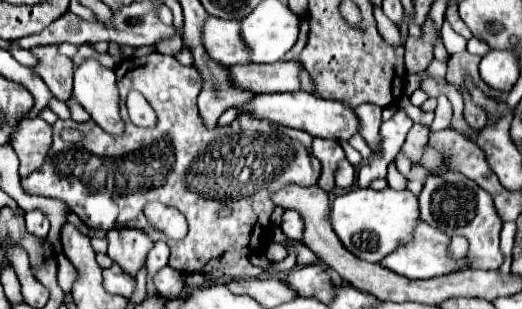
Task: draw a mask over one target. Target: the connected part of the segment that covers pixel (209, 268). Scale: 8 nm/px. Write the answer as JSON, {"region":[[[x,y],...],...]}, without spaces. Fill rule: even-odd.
{"region":[[[152,52],[138,58],[126,58],[122,60],[114,72],[116,72],[116,84],[120,90],[120,116],[124,120],[124,132],[118,136],[106,134],[94,120],[88,120],[84,124],[74,120],[56,120],[52,126],[54,142],[50,148],[50,154],[42,168],[32,172],[30,176],[22,178],[22,188],[26,194],[46,196],[64,202],[74,214],[80,216],[80,220],[94,230],[112,230],[112,228],[140,228],[150,234],[152,240],[164,240],[170,247],[168,264],[180,272],[222,272],[228,278],[248,278],[248,276],[260,276],[264,270],[256,268],[248,262],[248,256],[268,244],[270,238],[270,214],[274,210],[274,204],[270,196],[288,184],[298,186],[314,186],[320,176],[320,162],[310,154],[312,136],[302,130],[292,130],[284,126],[276,126],[272,122],[256,120],[248,114],[238,114],[238,118],[226,126],[216,130],[206,130],[200,122],[196,98],[202,88],[202,80],[198,78],[198,72],[192,66],[182,66],[168,54]],[[130,90],[138,90],[144,94],[148,104],[154,108],[158,122],[154,128],[138,128],[128,120],[126,114],[126,94]],[[64,128],[78,128],[84,132],[84,140],[78,144],[68,144],[60,138],[60,132]],[[148,202],[162,202],[166,206],[176,206],[186,222],[188,222],[188,234],[182,240],[170,242],[168,236],[162,236],[162,232],[152,226],[146,216],[144,208]],[[222,206],[232,208],[230,218],[220,218],[218,210]],[[254,236],[262,238],[262,244],[250,244]]]}

